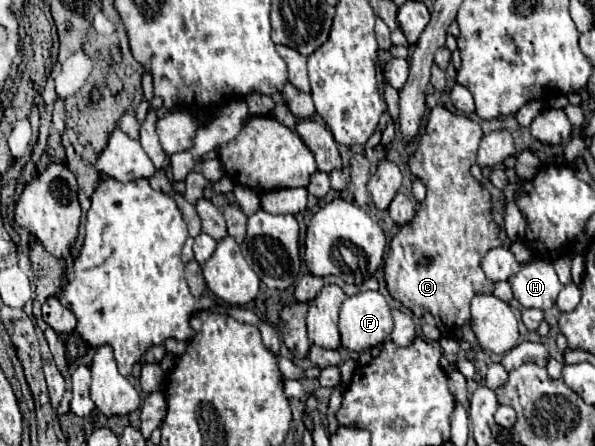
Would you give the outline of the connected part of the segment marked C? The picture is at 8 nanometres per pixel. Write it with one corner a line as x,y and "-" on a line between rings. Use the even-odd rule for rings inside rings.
436,106
430,110
426,134
422,136
418,150
410,158
410,170
426,184
428,194
426,200
420,204
414,220
410,220
410,224
404,224
391,240
383,266
384,272
390,274
386,276
386,286
394,300
402,302
402,306
410,308
418,318
430,312
444,338
460,340
462,336
462,340
468,340
474,350
480,350
480,346
470,328
470,300
474,294
490,294
494,290
494,282
482,272
480,262
490,248
502,244
500,228
492,218
490,192
482,188
470,174
470,166
476,162
480,140
482,128
478,122
470,120
464,114
452,114
444,106

